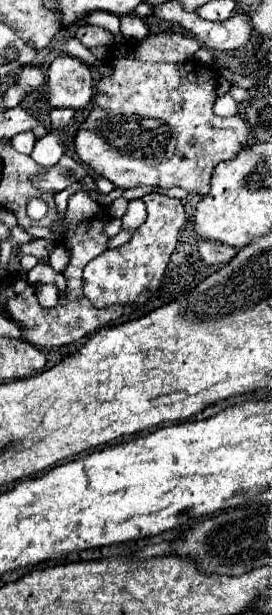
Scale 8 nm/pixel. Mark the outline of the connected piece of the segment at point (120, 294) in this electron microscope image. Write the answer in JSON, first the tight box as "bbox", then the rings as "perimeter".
{"bbox":[84,193,186,307],"perimeter":[[[162,193],[144,195],[148,217],[134,231],[132,239],[116,249],[108,249],[84,267],[84,295],[94,307],[110,307],[116,303],[146,303],[160,287],[162,275],[170,261],[170,255],[178,241],[178,231],[186,223],[186,211],[180,199],[166,197]]]}

